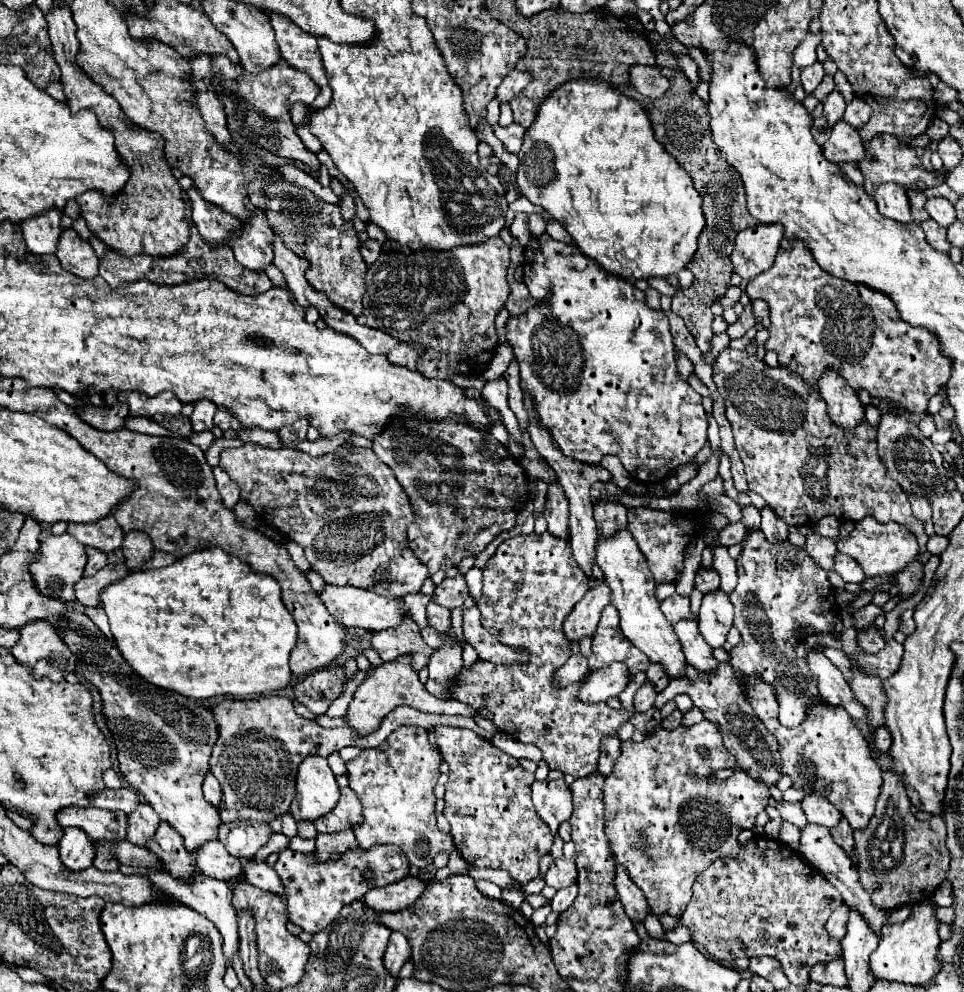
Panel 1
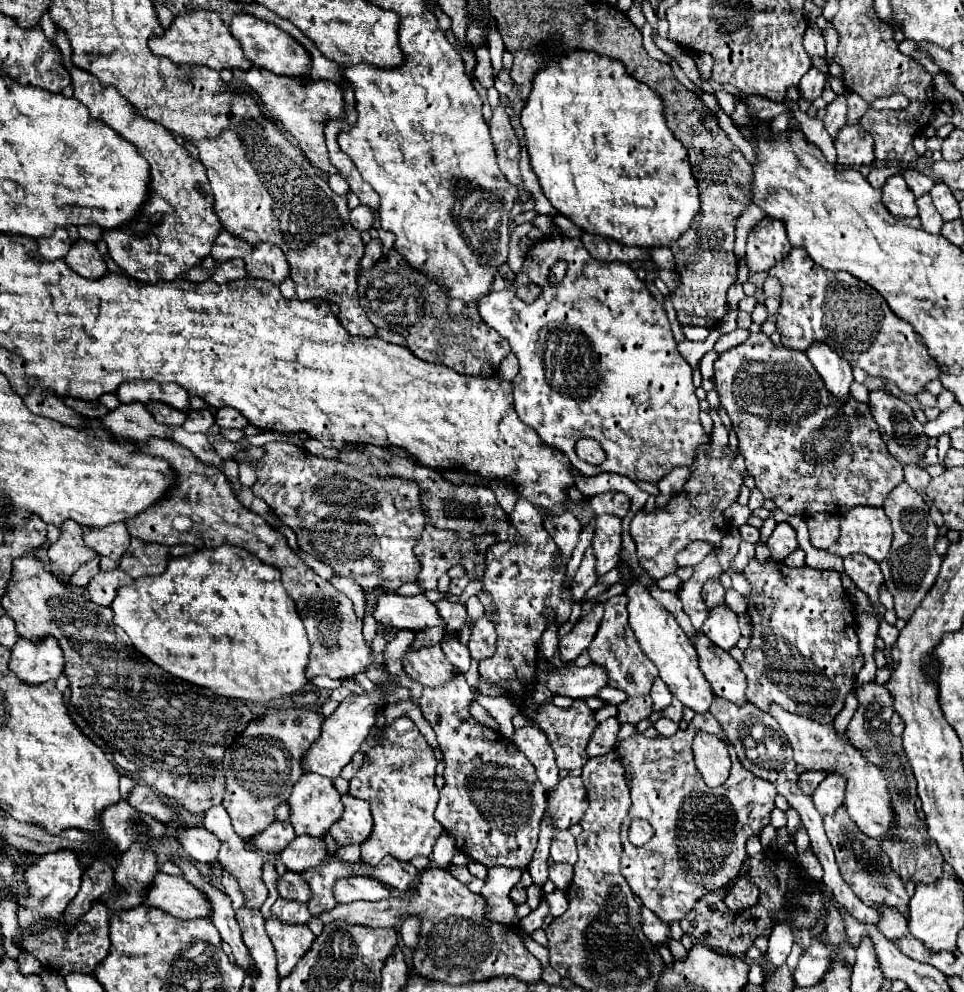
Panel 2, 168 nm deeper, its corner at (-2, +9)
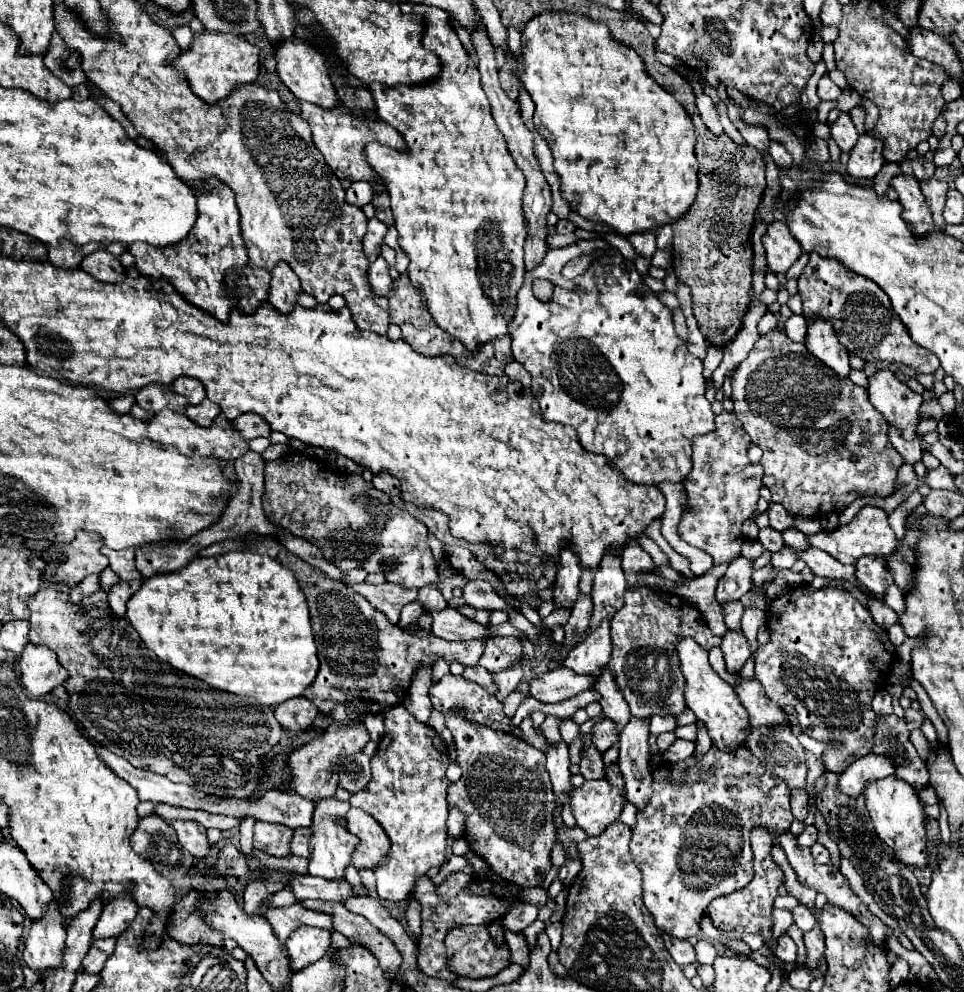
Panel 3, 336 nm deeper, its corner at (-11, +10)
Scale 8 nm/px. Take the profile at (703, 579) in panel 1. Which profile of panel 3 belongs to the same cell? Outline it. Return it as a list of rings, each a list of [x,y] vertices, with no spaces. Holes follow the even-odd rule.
[[[722,602],[722,614],[724,614],[724,622],[730,630],[738,630],[740,628],[740,618],[742,618],[742,610],[744,606],[740,602]]]

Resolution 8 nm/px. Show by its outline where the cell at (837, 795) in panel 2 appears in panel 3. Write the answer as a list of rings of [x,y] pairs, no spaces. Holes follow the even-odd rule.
[[[864,756],[854,760],[840,776],[838,776],[838,790],[846,796],[856,796],[864,790],[866,782],[876,780],[876,778],[884,778],[892,774],[892,762],[888,762],[886,758],[878,758],[878,756]]]

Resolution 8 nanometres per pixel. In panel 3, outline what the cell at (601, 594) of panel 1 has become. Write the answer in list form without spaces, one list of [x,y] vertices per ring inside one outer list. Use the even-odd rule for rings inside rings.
[[[604,618],[600,626],[586,636],[586,640],[578,642],[578,646],[568,652],[564,666],[578,674],[598,676],[600,666],[606,666],[610,658],[610,650],[610,620]]]

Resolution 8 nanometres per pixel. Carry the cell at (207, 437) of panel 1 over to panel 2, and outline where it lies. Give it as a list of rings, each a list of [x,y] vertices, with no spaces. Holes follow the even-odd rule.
[[[269,443],[265,457],[257,463],[255,471],[257,471],[257,481],[255,481],[255,485],[251,487],[251,491],[253,491],[259,499],[263,499],[263,501],[271,507],[271,511],[273,511],[287,527],[291,527],[291,529],[295,531],[297,541],[299,541],[299,547],[301,547],[307,555],[311,555],[311,557],[315,557],[317,561],[321,561],[321,563],[333,567],[333,571],[335,571],[339,577],[351,577],[351,579],[357,581],[363,589],[373,589],[373,587],[379,587],[379,585],[385,587],[385,589],[397,589],[397,587],[401,587],[403,583],[411,583],[411,581],[417,579],[421,567],[419,567],[419,561],[415,559],[413,547],[415,547],[415,543],[417,543],[417,539],[419,539],[419,535],[421,535],[421,531],[423,531],[423,527],[425,527],[425,515],[423,515],[423,511],[421,511],[421,507],[419,507],[419,487],[417,487],[413,481],[395,479],[395,477],[383,479],[383,477],[377,475],[377,471],[373,469],[373,465],[367,465],[365,469],[359,469],[359,467],[351,467],[351,465],[341,463],[341,461],[335,461],[335,459],[319,459],[319,457],[315,457],[315,455],[307,453],[305,449],[295,447],[295,445],[291,445],[291,443]]]

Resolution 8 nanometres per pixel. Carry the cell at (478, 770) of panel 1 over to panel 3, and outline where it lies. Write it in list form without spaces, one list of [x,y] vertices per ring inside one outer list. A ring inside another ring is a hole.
[[[452,708],[444,712],[446,728],[454,736],[456,752],[458,752],[458,766],[462,768],[462,778],[458,782],[452,782],[448,786],[448,804],[456,806],[464,814],[464,840],[468,842],[470,850],[484,858],[492,870],[496,870],[502,878],[524,886],[540,886],[550,872],[550,850],[556,836],[554,826],[554,796],[548,772],[544,768],[546,758],[540,750],[524,742],[522,738],[516,738],[514,734],[490,730],[488,726],[482,726],[474,720],[470,720],[462,708]]]

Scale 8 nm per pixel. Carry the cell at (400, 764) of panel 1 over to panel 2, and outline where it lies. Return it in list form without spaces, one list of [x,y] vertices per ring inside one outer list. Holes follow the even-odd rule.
[[[405,717],[385,727],[379,743],[367,753],[361,771],[351,779],[349,793],[365,799],[371,805],[375,821],[371,837],[361,845],[361,859],[369,865],[377,865],[385,855],[399,861],[411,861],[419,855],[431,855],[435,841],[443,833],[443,827],[435,823],[433,811],[439,801],[435,787],[435,757],[415,723]]]

